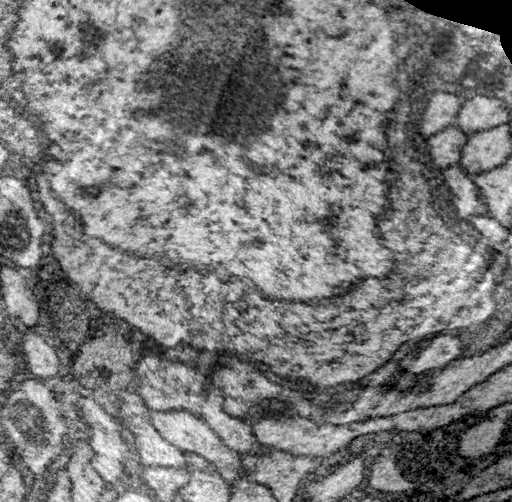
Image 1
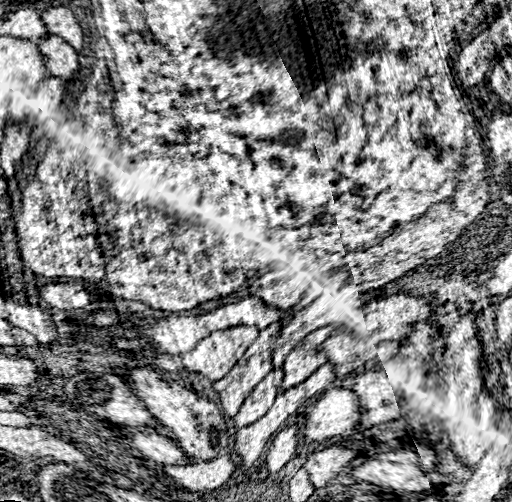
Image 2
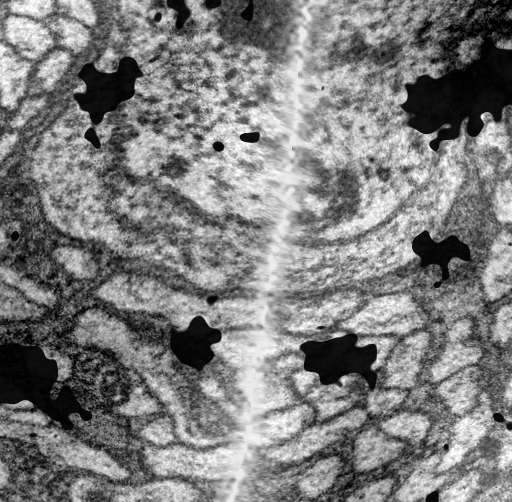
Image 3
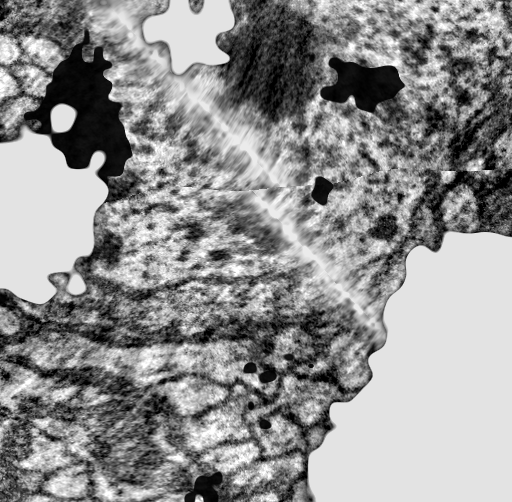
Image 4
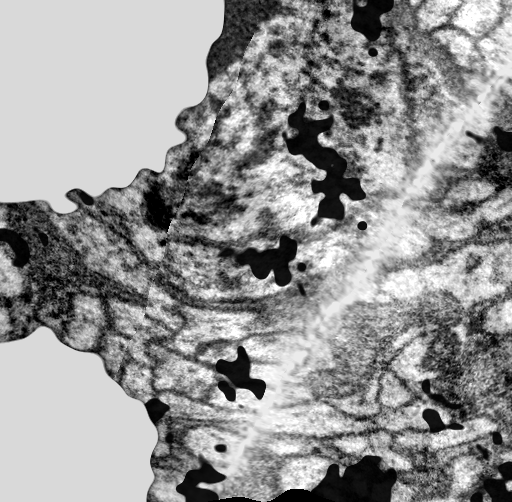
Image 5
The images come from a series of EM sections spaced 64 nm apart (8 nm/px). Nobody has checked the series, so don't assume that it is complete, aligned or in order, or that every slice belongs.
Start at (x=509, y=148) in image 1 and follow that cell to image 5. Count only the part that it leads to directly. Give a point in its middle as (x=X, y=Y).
(x=481, y=11)

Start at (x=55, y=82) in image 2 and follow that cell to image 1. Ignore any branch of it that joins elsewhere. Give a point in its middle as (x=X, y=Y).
(x=468, y=201)

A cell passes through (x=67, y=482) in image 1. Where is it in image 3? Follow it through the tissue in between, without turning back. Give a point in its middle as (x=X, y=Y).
(x=467, y=432)

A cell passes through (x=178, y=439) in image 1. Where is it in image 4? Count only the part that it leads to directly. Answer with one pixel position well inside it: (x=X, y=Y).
(x=305, y=401)

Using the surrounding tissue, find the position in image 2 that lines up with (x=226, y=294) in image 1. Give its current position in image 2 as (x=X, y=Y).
(x=290, y=241)

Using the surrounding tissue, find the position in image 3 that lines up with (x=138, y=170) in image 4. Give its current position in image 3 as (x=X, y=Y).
(x=179, y=93)

